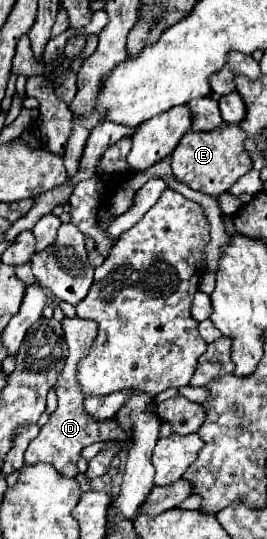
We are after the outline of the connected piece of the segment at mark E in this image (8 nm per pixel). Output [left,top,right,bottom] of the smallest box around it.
[173,124,251,198]

